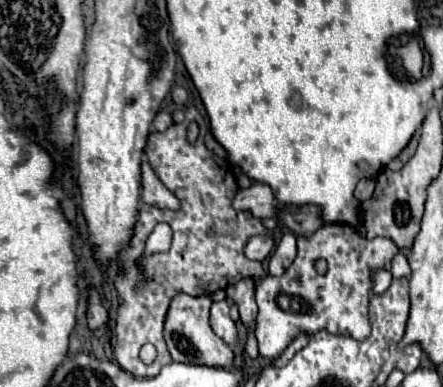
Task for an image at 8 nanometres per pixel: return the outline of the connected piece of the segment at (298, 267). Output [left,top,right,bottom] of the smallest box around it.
[257,223,399,359]

